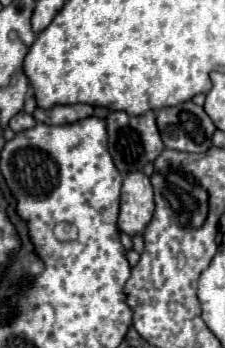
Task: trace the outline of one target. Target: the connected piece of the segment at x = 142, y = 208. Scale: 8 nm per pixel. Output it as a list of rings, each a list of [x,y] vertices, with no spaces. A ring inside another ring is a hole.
[[[136,171],[124,179],[122,185],[122,205],[120,205],[120,231],[128,233],[130,237],[142,235],[146,225],[152,221],[154,215],[154,191],[150,179]]]

